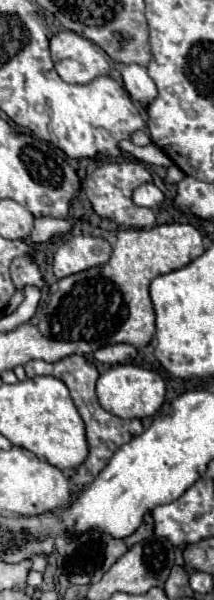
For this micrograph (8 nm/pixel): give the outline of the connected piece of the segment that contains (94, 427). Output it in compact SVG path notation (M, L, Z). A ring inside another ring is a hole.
M70 355L70 357L64 357L64 359L56 361L56 363L46 363L46 361L30 361L30 363L26 363L26 375L28 377L40 375L40 373L62 379L70 389L70 397L72 397L72 401L74 401L74 405L76 405L76 409L78 409L84 425L86 425L86 439L88 439L88 449L90 449L86 461L70 471L70 481L74 485L90 485L98 477L98 473L106 467L106 463L110 461L114 451L120 445L128 443L132 437L140 435L144 431L144 427L142 427L142 423L138 419L124 421L124 419L118 419L118 417L110 415L108 411L104 411L100 407L98 397L96 397L96 381L98 381L100 373L82 355Z

